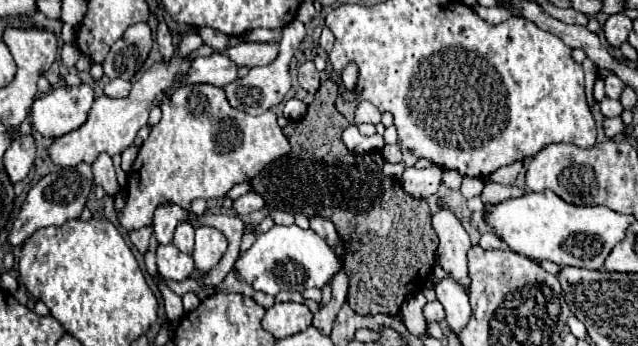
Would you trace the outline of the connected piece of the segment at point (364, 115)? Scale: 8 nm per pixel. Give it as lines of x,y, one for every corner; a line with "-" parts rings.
367,101
359,103
357,111
355,111
355,125
359,125
359,123
373,123
373,125
381,123
379,109
375,109
375,105
371,105

